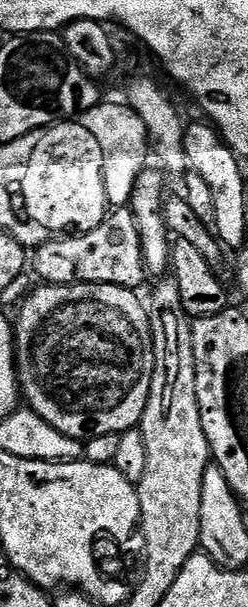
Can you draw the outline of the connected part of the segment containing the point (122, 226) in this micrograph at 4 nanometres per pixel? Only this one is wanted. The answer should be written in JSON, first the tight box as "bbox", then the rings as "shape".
{"bbox":[31,209,147,289],"shape":[[[117,209],[106,214],[105,220],[86,235],[75,235],[64,239],[52,239],[50,243],[41,243],[38,246],[37,260],[32,260],[31,267],[37,270],[42,284],[51,283],[110,283],[130,289],[140,288],[140,283],[147,279],[143,249],[141,248],[141,234],[132,210]]]}

